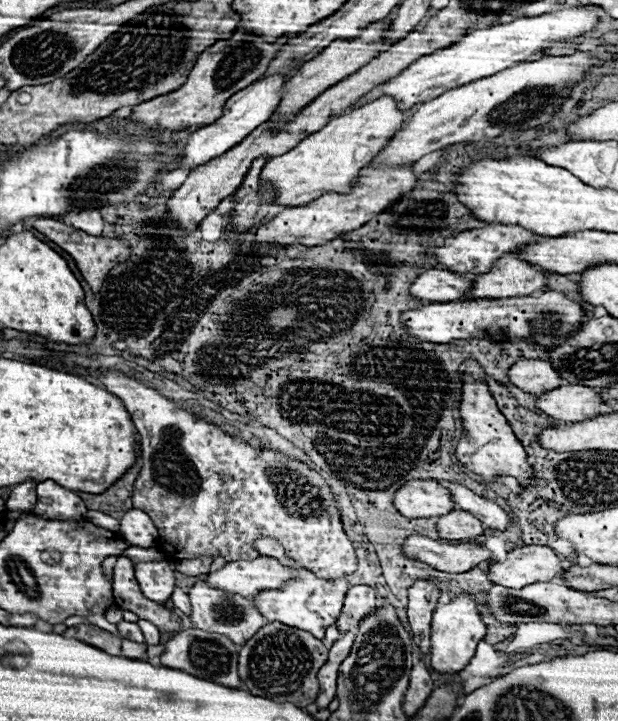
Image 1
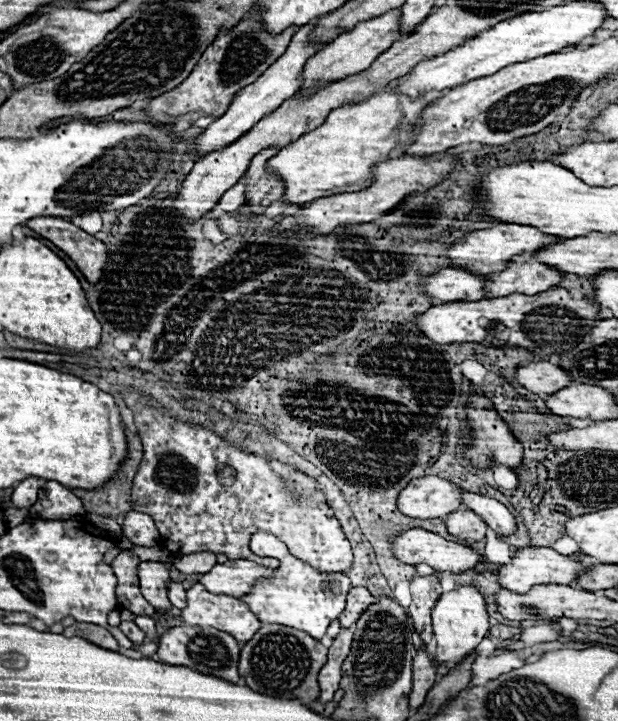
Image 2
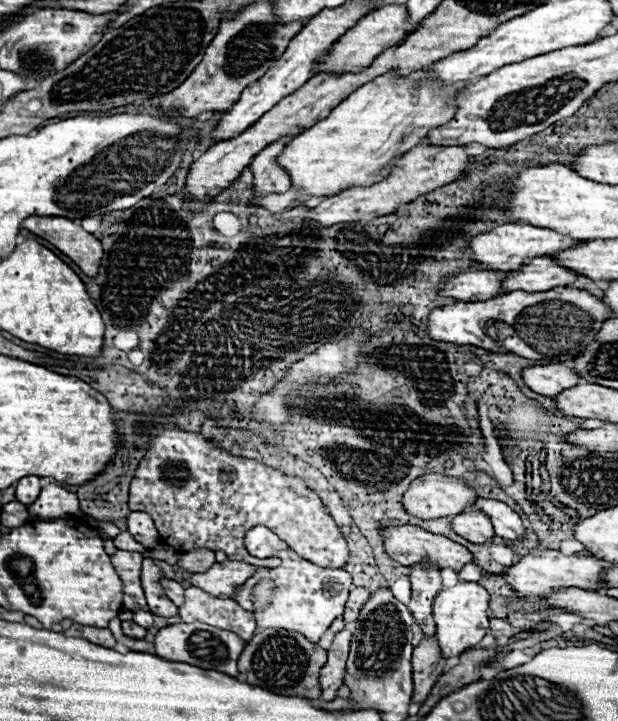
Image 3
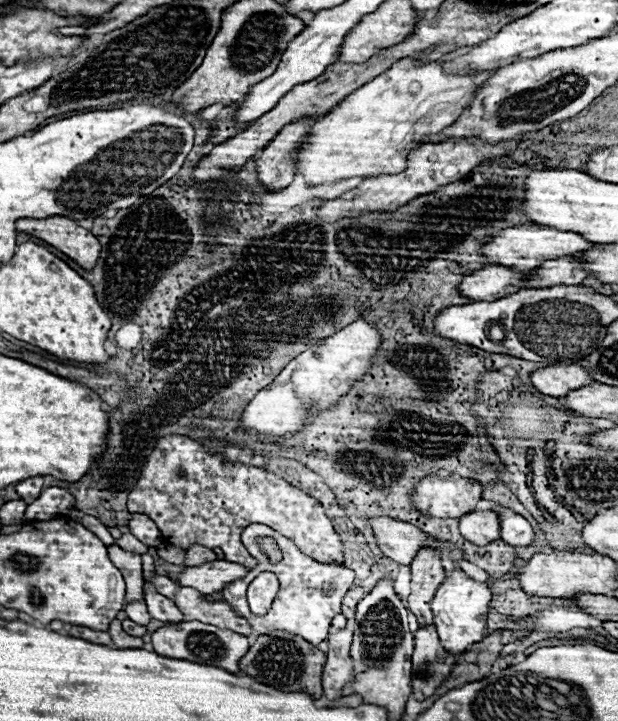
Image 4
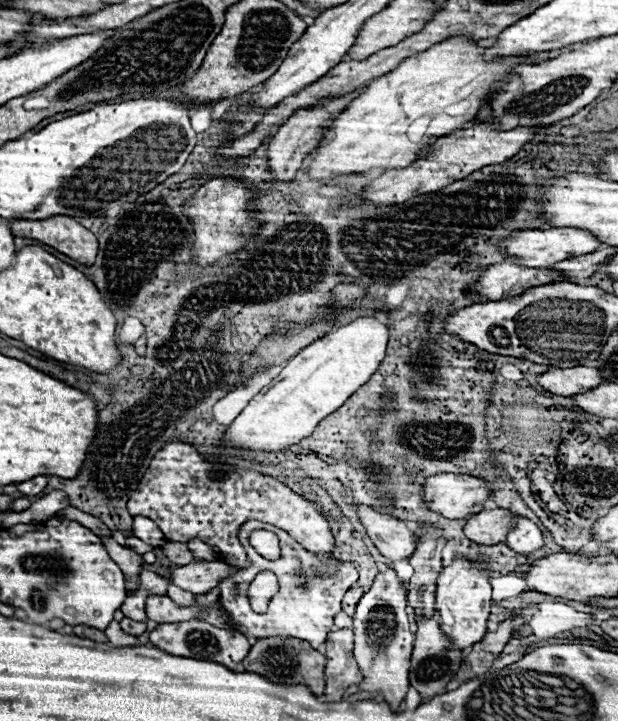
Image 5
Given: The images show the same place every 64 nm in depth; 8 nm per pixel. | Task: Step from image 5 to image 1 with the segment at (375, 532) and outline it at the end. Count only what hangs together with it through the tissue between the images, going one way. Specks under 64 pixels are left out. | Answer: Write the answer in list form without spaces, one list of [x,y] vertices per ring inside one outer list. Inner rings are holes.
[[[412,534],[402,544],[404,556],[420,560],[440,572],[468,572],[476,568],[480,562],[490,558],[486,546],[480,544],[446,544],[442,540],[434,540],[430,536]]]

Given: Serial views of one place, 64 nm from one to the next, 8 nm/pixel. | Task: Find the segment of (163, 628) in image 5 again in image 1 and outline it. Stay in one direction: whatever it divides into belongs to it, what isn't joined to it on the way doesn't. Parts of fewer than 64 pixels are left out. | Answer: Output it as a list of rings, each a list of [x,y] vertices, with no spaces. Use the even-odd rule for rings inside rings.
[[[188,628],[188,630],[174,632],[172,638],[164,646],[166,646],[166,650],[160,656],[162,666],[186,670],[198,678],[206,678],[206,680],[212,680],[212,682],[218,682],[218,684],[224,684],[230,688],[240,688],[240,678],[236,672],[238,646],[228,636],[218,636],[214,632]]]

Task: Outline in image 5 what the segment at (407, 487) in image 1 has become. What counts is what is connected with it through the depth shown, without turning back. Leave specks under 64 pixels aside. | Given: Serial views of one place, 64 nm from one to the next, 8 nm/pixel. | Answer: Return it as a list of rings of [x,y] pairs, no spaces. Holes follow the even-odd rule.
[[[438,474],[426,480],[424,500],[444,518],[466,518],[480,512],[492,494],[492,482],[478,476]]]

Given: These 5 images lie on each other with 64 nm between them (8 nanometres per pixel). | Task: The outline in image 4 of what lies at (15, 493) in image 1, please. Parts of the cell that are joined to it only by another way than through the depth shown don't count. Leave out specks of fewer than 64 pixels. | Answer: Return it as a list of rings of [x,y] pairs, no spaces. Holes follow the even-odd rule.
[[[40,476],[38,478],[28,478],[28,480],[16,484],[16,490],[22,498],[38,498],[42,488],[44,488],[44,478],[40,478]]]

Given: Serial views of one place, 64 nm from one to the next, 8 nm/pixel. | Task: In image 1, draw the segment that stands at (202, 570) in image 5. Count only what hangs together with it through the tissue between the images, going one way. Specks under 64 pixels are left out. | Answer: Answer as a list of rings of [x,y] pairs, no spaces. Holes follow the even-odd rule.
[[[258,556],[256,560],[228,562],[216,572],[210,572],[206,582],[222,592],[234,592],[246,598],[254,598],[264,588],[280,588],[294,574],[270,556]]]

